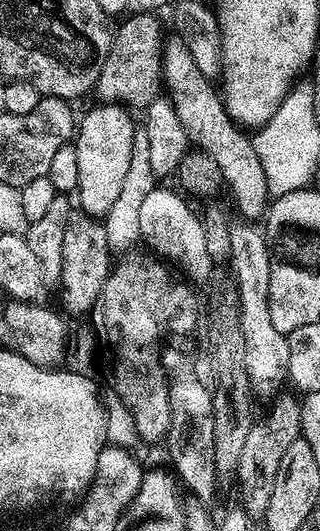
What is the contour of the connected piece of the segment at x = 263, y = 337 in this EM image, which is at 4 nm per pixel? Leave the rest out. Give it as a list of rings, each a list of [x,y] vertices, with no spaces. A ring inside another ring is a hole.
[[[237,219],[229,224],[231,249],[228,262],[235,271],[236,300],[239,303],[239,322],[245,342],[245,369],[252,390],[259,396],[276,394],[281,381],[287,377],[289,361],[288,336],[277,331],[269,314],[269,278],[272,270],[271,250],[264,232],[254,224]]]

